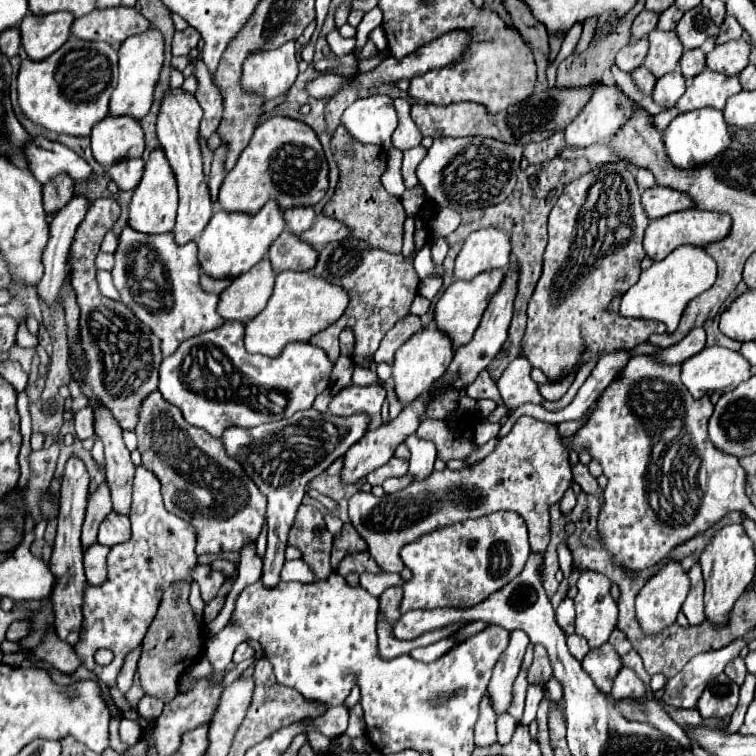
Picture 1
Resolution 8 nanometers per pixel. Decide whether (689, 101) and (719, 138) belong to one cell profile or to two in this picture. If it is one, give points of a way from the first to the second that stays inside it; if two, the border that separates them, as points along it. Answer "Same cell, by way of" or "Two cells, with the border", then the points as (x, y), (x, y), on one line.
Two cells, with the border (662, 133), (667, 129), (667, 126), (679, 114), (690, 112), (691, 110), (698, 110), (701, 108), (708, 107), (724, 111)

